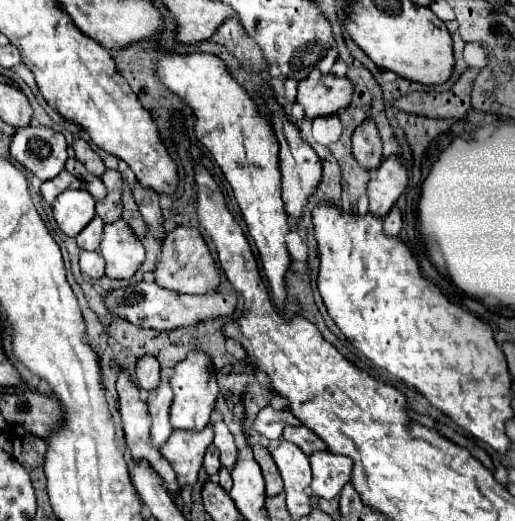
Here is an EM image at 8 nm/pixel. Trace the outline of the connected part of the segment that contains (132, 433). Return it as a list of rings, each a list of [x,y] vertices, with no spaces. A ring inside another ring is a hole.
[[[120,374],[116,382],[116,390],[120,396],[120,416],[126,432],[126,444],[134,456],[134,460],[146,460],[160,478],[164,478],[168,492],[176,496],[178,492],[178,482],[176,482],[176,472],[164,460],[164,456],[152,446],[150,442],[150,414],[146,408],[146,400],[142,392],[132,384],[128,374]]]

